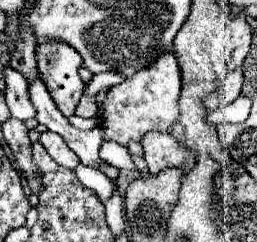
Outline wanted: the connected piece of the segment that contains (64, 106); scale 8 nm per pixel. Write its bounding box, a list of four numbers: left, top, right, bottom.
[35,40,85,116]

